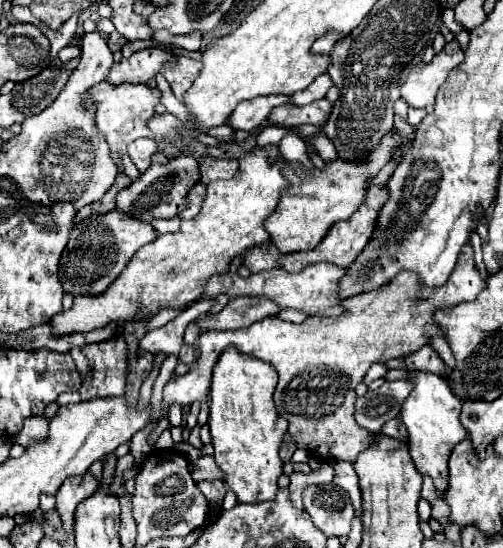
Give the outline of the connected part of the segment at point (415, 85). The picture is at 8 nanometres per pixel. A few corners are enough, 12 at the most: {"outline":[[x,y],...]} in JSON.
{"outline":[[453,41],[401,85],[409,107],[433,105],[465,53]]}

